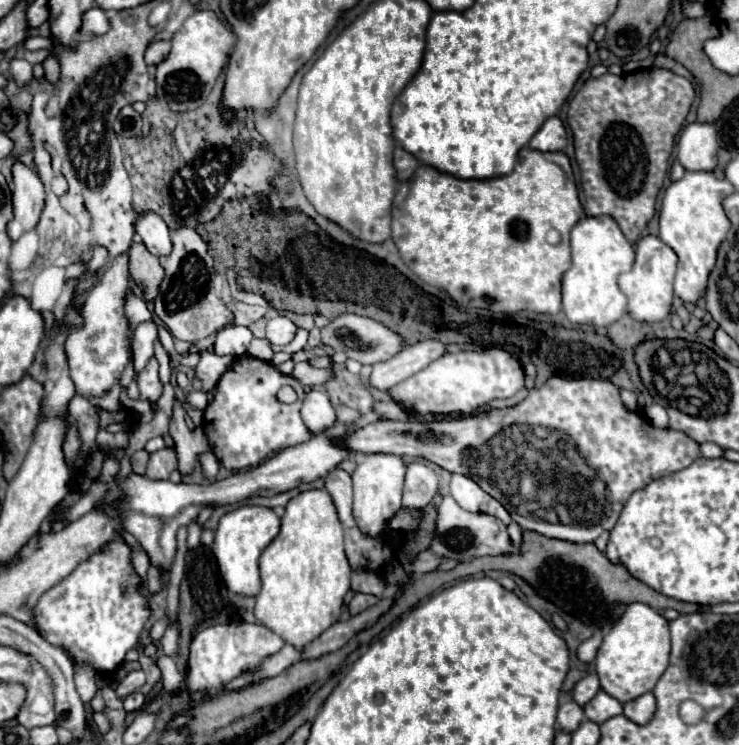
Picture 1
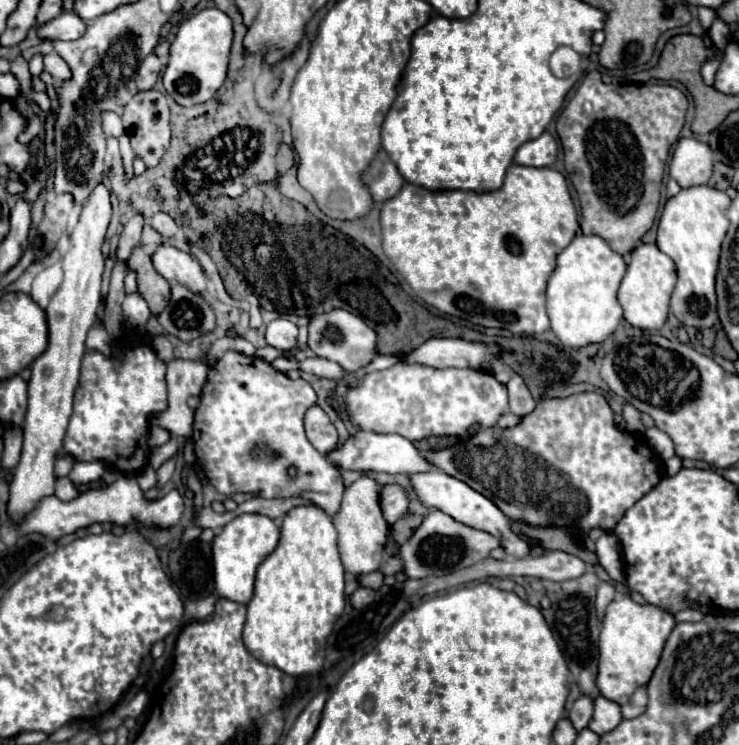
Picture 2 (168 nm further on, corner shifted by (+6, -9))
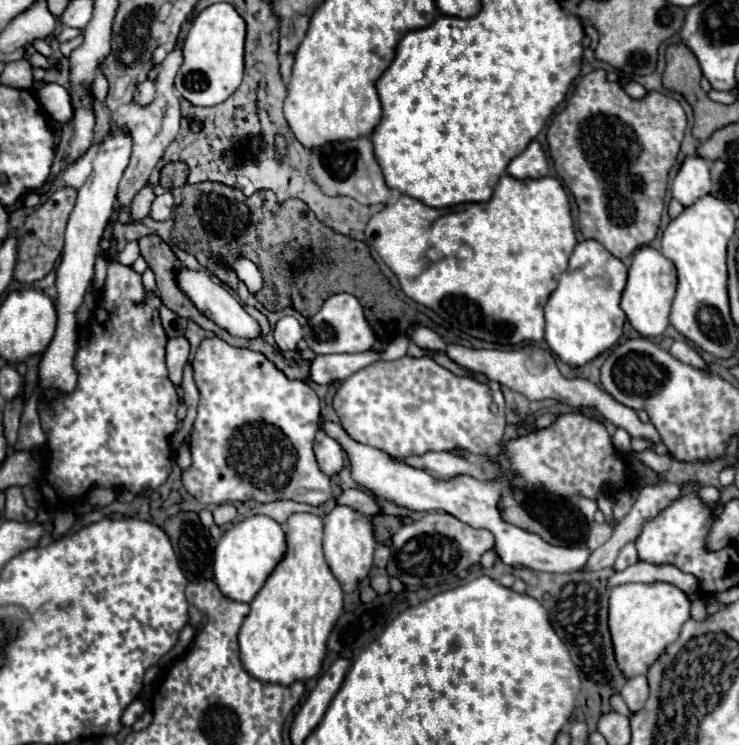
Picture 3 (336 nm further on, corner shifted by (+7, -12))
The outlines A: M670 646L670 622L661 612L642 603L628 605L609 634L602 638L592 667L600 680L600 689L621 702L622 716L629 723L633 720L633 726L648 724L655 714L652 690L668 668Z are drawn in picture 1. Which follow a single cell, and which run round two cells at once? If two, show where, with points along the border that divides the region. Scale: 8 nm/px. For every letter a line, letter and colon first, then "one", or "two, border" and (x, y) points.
A: two, border (651, 692), (644, 692), (622, 704)

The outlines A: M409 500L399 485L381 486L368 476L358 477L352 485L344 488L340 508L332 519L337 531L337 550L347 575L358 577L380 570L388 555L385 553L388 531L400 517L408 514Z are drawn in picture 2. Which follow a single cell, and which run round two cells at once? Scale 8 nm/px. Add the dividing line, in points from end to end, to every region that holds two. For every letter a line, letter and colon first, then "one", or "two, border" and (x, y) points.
A: two, border (381, 486), (379, 491), (380, 510), (384, 520), (390, 526)

